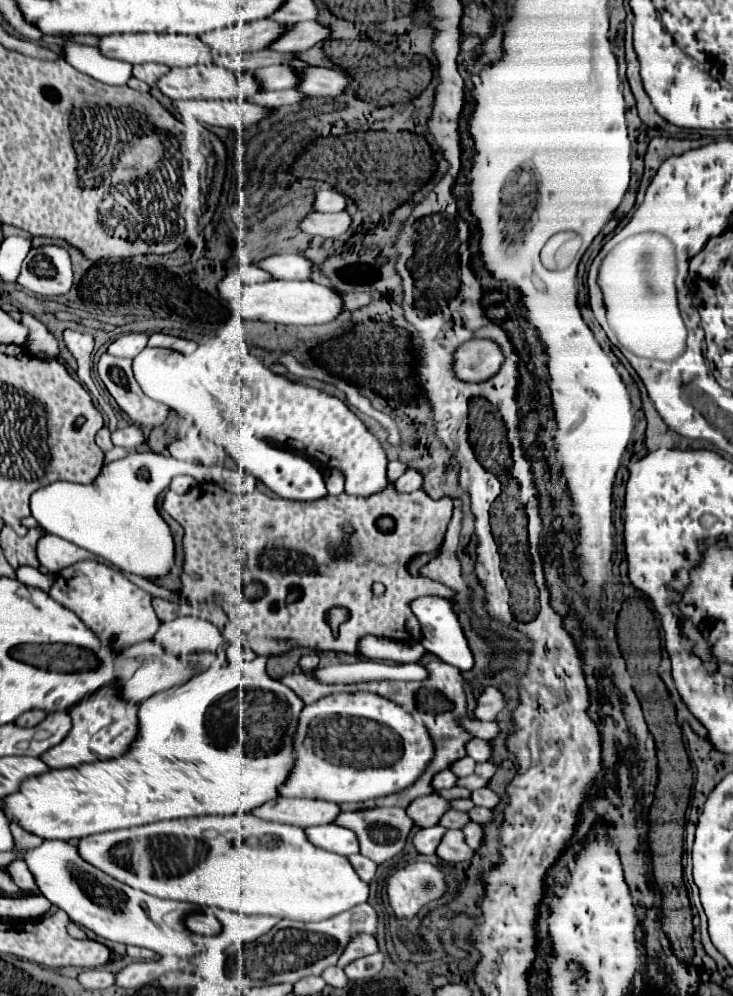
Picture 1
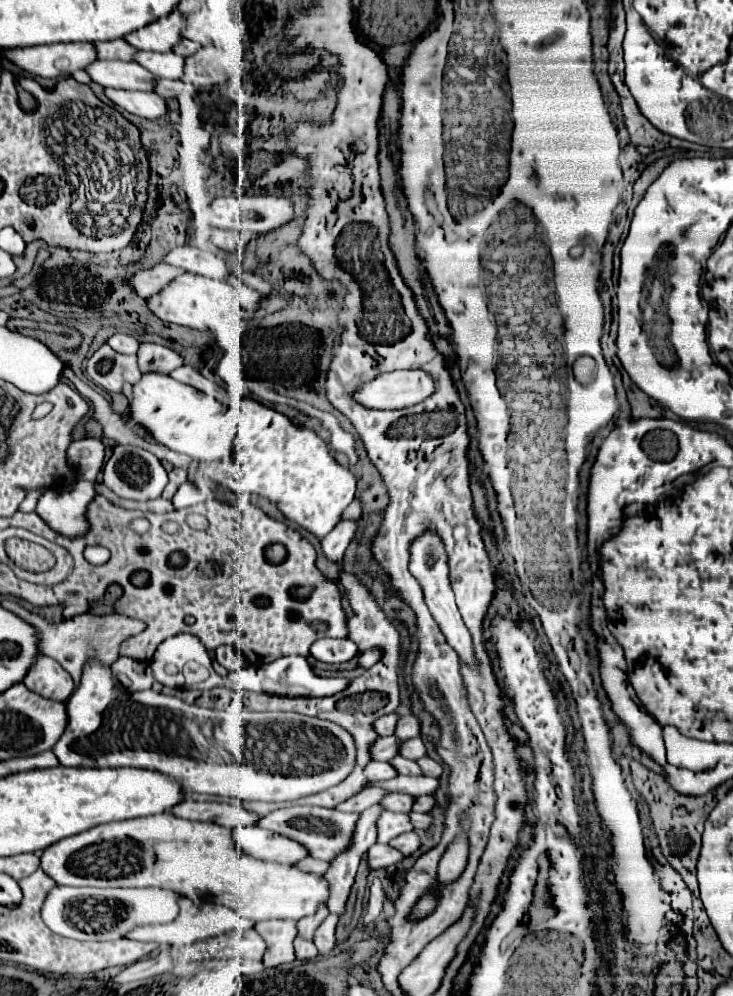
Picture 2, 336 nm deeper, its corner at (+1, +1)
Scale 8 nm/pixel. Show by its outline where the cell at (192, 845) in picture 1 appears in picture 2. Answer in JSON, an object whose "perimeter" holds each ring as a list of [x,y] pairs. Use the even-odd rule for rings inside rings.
{"perimeter":[[[167,812],[107,822],[83,834],[63,838],[43,850],[41,870],[65,886],[157,886],[183,896],[201,890],[211,902],[229,906],[241,918],[253,922],[273,918],[299,920],[315,914],[317,906],[329,898],[329,884],[323,876],[237,854],[229,828],[211,822],[191,822]]]}

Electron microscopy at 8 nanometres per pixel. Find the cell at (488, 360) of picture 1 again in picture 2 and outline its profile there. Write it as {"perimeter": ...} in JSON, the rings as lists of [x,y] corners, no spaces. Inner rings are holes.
{"perimeter":[[[395,370],[363,382],[353,394],[355,402],[371,410],[395,410],[423,402],[433,394],[433,380],[421,370]]]}

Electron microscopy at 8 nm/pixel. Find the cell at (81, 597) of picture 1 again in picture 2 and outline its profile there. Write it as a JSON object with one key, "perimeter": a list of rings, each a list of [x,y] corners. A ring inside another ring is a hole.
{"perimeter":[[[95,660],[87,662],[81,684],[67,702],[67,714],[69,714],[67,730],[53,746],[53,754],[63,766],[157,770],[173,778],[185,792],[231,796],[243,802],[247,800],[287,802],[287,800],[297,800],[303,796],[317,794],[319,790],[327,790],[339,784],[345,776],[349,776],[355,762],[353,738],[333,722],[309,718],[297,712],[241,712],[241,714],[249,714],[249,738],[253,740],[253,746],[247,746],[243,756],[245,762],[229,764],[217,754],[211,742],[207,740],[197,742],[197,738],[193,738],[187,732],[185,718],[193,718],[197,714],[197,708],[181,702],[175,696],[167,696],[153,690],[145,690],[137,694],[123,692],[119,686],[115,686],[115,678],[109,666],[103,666]]]}

